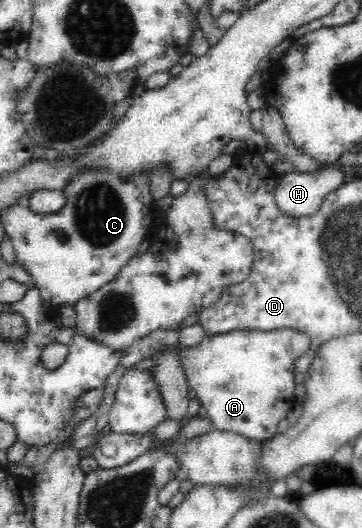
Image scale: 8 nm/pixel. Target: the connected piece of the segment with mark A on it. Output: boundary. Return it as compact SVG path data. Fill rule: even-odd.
M280 328L274 331L258 331L258 330L234 330L228 333L216 334L213 336L205 336L200 345L196 347L183 348L179 353L181 366L185 369L186 377L189 381L189 387L196 393L196 399L202 403L204 409L208 412L208 417L214 424L214 429L218 431L233 431L239 433L242 437L248 439L255 439L256 441L269 440L277 434L277 427L281 419L286 417L286 414L297 403L294 395L295 377L298 377L298 372L295 371L295 365L298 358L301 358L306 352L310 351L311 340L310 337L297 329Z

